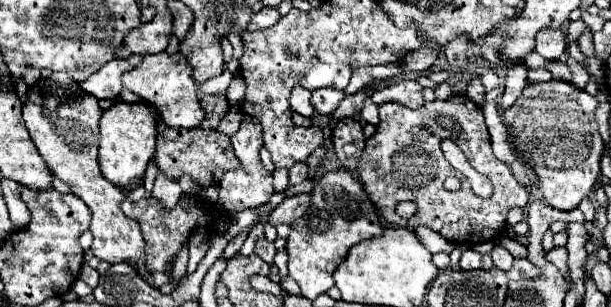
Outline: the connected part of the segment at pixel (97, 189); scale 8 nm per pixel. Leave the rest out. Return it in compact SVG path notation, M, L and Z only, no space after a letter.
M53 72L53 78L41 78L39 92L31 88L23 104L23 120L41 158L51 168L51 172L59 180L63 180L73 190L73 194L79 196L93 212L89 228L93 232L93 254L109 264L129 260L137 264L139 274L145 278L149 276L149 272L143 266L145 240L141 236L139 224L121 212L125 192L109 184L97 164L101 112L103 110L99 106L99 100L95 96L89 96L87 92L81 92L79 82L73 82L63 72Z

